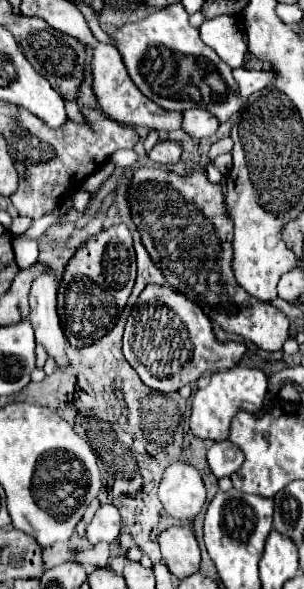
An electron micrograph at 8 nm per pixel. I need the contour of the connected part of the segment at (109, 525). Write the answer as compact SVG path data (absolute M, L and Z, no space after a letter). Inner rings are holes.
M101 505L91 523L87 525L87 539L91 545L105 541L113 543L121 529L121 515L113 505Z

